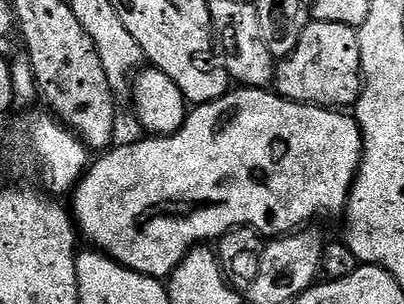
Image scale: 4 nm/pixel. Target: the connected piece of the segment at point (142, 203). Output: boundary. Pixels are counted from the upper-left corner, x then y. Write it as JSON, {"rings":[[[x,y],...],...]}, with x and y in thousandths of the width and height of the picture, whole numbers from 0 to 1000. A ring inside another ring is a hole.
{"rings":[[[611,286],[577,289],[554,319],[530,326],[507,345],[483,349],[458,382],[450,418],[438,438],[413,444],[366,444],[359,464],[337,464],[329,477],[297,477],[250,500],[248,516],[220,539],[210,572],[198,589],[198,605],[183,625],[176,651],[176,697],[183,704],[186,737],[196,763],[220,793],[220,809],[235,813],[262,845],[275,845],[314,885],[349,898],[364,911],[413,918],[450,865],[450,852],[498,799],[532,796],[550,773],[559,773],[572,753],[587,753],[601,740],[616,740],[656,786],[691,786],[715,766],[730,766],[760,727],[780,714],[822,714],[849,704],[861,681],[861,645],[871,635],[871,605],[881,595],[881,569],[891,559],[891,526],[901,507],[901,461],[891,408],[879,382],[851,365],[834,365],[819,352],[787,345],[743,345],[733,332],[710,332],[681,299],[663,293],[619,293]]]}

